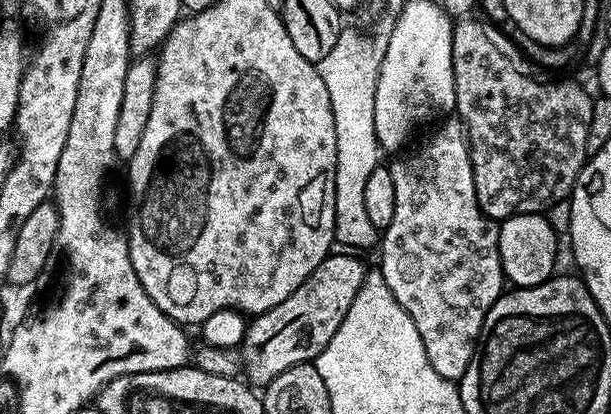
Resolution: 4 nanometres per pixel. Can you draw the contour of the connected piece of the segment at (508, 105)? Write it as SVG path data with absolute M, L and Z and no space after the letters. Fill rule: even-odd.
M460 18L452 30L452 69L456 91L456 111L468 135L468 153L474 174L478 206L489 220L503 222L512 216L547 213L559 200L571 197L578 174L590 155L586 150L586 130L593 97L572 80L539 80L524 65L525 53L511 44L509 37L487 19Z

